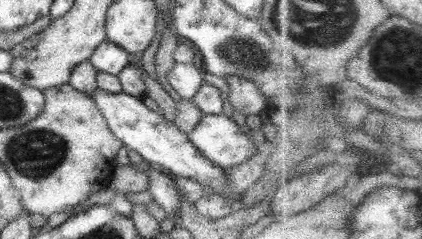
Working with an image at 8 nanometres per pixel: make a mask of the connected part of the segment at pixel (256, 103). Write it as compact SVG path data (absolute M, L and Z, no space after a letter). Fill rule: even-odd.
M226 75L230 92L228 93L228 101L233 109L240 111L245 116L249 113L252 115L264 115L267 111L268 103L264 99L264 95L260 93L260 89L254 85L254 81L238 77L238 75Z

